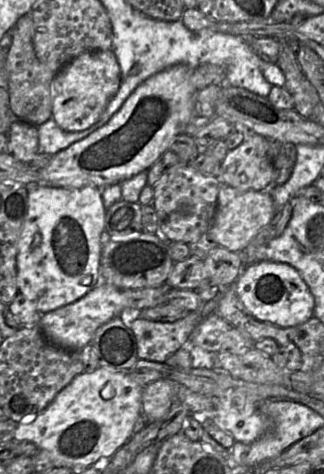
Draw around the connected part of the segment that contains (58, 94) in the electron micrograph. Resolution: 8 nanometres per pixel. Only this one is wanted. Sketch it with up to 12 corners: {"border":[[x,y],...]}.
{"border":[[112,49],[87,51],[52,80],[52,118],[95,124],[117,93]]}

